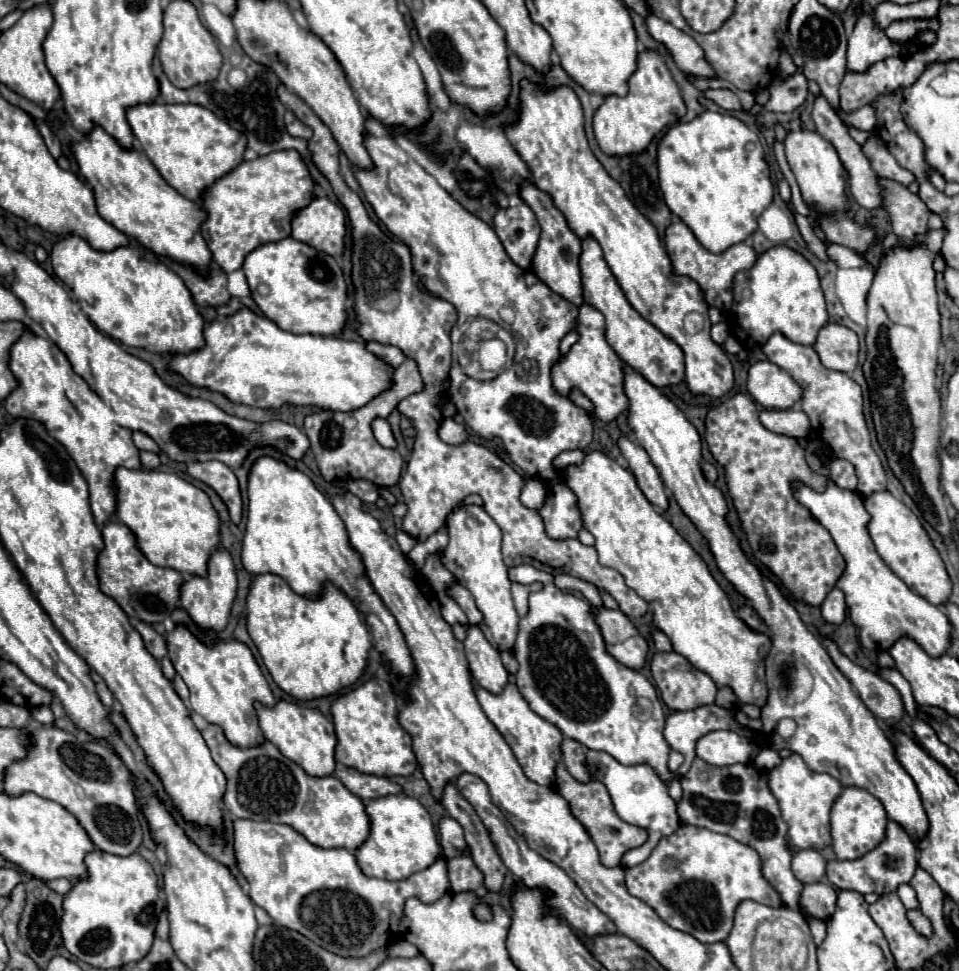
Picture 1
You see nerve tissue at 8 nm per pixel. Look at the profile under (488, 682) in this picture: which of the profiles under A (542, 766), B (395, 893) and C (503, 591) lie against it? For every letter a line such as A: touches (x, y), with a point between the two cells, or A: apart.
A: touches (485, 687)
B: apart
C: touches (487, 639)

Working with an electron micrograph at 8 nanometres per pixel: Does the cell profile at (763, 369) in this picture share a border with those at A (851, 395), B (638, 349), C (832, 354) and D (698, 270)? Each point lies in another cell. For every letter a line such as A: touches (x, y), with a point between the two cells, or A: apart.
A: touches (791, 377)
B: apart
C: apart
D: apart

